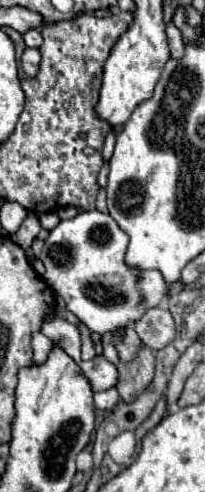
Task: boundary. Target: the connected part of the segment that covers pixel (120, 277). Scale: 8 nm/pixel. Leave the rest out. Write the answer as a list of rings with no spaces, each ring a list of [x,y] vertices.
[[[94,209],[78,213],[74,219],[60,221],[50,231],[38,257],[46,267],[46,285],[54,289],[54,293],[62,295],[66,309],[98,335],[128,327],[128,323],[138,321],[148,309],[156,307],[160,299],[168,297],[172,289],[186,289],[180,279],[168,285],[156,269],[132,269],[124,261],[126,249],[128,235],[120,229],[120,225],[116,225],[110,213]]]

